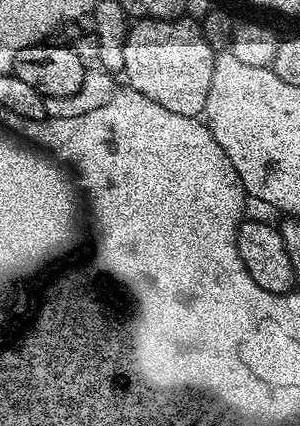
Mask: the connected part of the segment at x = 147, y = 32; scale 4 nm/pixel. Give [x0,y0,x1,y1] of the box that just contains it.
[123,20,215,118]

